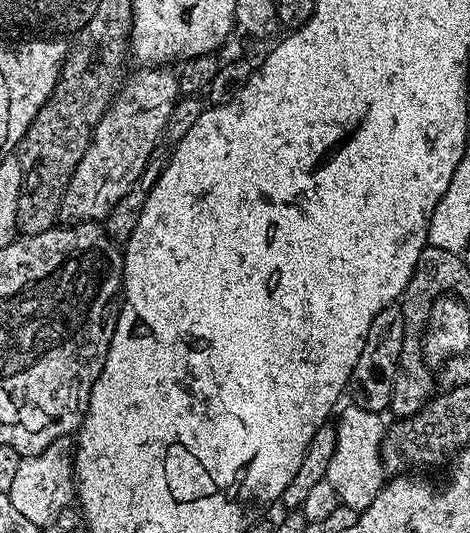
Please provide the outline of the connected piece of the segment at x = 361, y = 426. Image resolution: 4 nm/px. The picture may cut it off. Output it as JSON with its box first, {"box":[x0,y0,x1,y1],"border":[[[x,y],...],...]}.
{"box":[326,405,386,513],"border":[[[348,405],[341,413],[340,420],[335,420],[334,423],[336,444],[334,455],[330,457],[326,478],[330,485],[334,485],[337,500],[358,513],[371,505],[386,482],[384,463],[380,460],[380,446],[384,443],[386,423],[380,419],[383,419],[381,412]]]}

